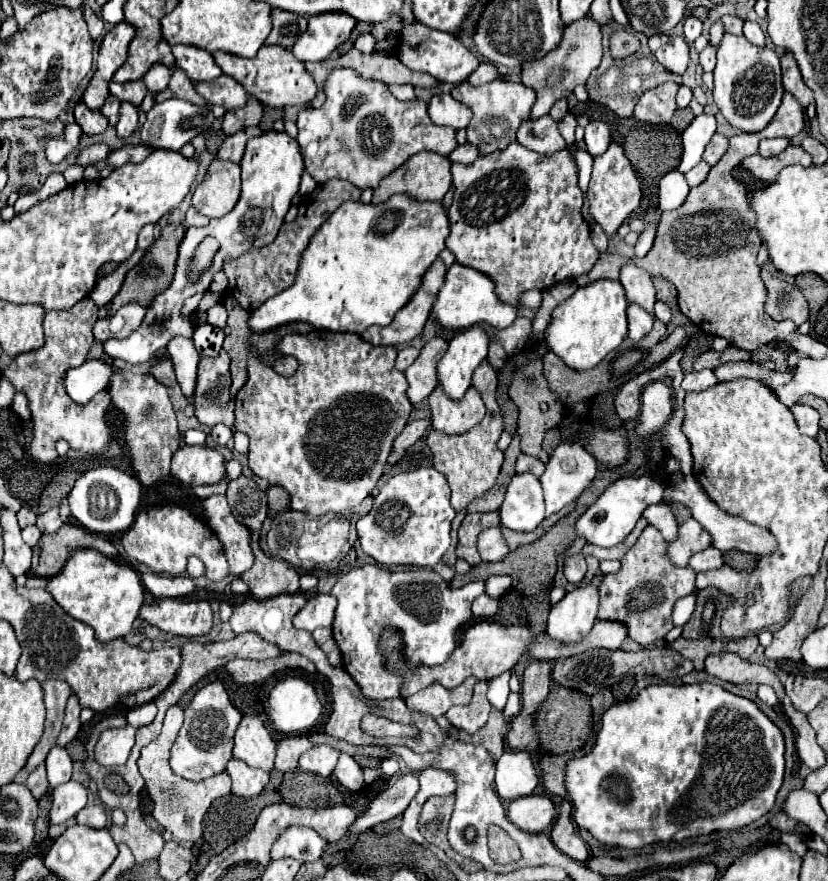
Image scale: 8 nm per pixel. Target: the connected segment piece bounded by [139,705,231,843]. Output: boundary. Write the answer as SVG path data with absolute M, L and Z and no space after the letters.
M173 705L166 712L159 737L151 745L141 749L139 773L145 779L147 795L153 801L153 817L157 819L157 823L165 831L169 831L177 841L195 843L201 837L201 819L203 819L205 811L209 809L209 805L215 799L231 793L231 783L229 783L227 773L217 773L217 775L211 775L203 781L187 781L187 779L173 773L173 769L169 765L169 751L175 743L181 725L183 725L183 710L179 705Z

